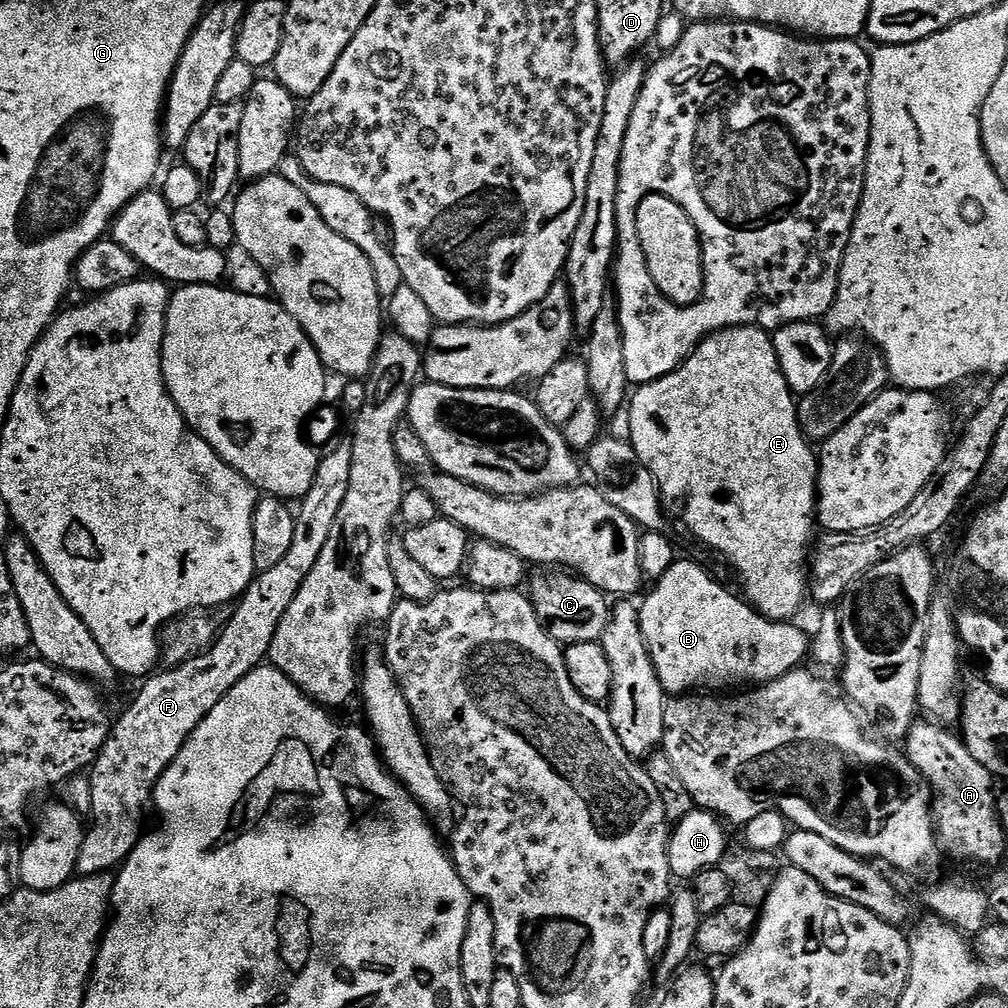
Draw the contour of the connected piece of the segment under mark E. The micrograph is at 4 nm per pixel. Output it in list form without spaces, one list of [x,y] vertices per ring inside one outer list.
[[[737,324],[729,328],[721,328],[720,331],[705,336],[693,348],[692,355],[670,375],[649,384],[639,385],[631,393],[627,412],[629,432],[627,435],[630,437],[630,443],[640,461],[651,470],[652,477],[656,479],[656,487],[660,490],[663,507],[671,515],[673,512],[688,527],[690,535],[697,536],[706,547],[721,552],[728,559],[729,566],[740,575],[740,580],[744,583],[743,595],[756,611],[768,617],[769,620],[791,621],[795,617],[792,615],[803,606],[804,596],[806,600],[810,592],[810,572],[806,565],[810,560],[810,545],[814,540],[812,531],[817,531],[818,528],[816,518],[818,456],[808,437],[804,435],[797,401],[782,374],[769,333],[751,324]]]

